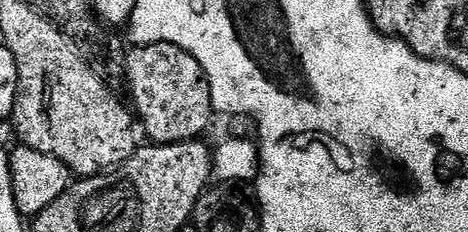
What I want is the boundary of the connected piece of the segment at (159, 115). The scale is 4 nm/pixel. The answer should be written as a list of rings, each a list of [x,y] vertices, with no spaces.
[[[168,42],[139,44],[128,49],[125,57],[124,83],[129,83],[129,96],[133,99],[132,111],[136,119],[145,127],[148,139],[154,144],[178,144],[184,140],[195,140],[204,137],[209,123],[215,119],[211,102],[211,86],[207,82],[207,74],[187,50]]]

